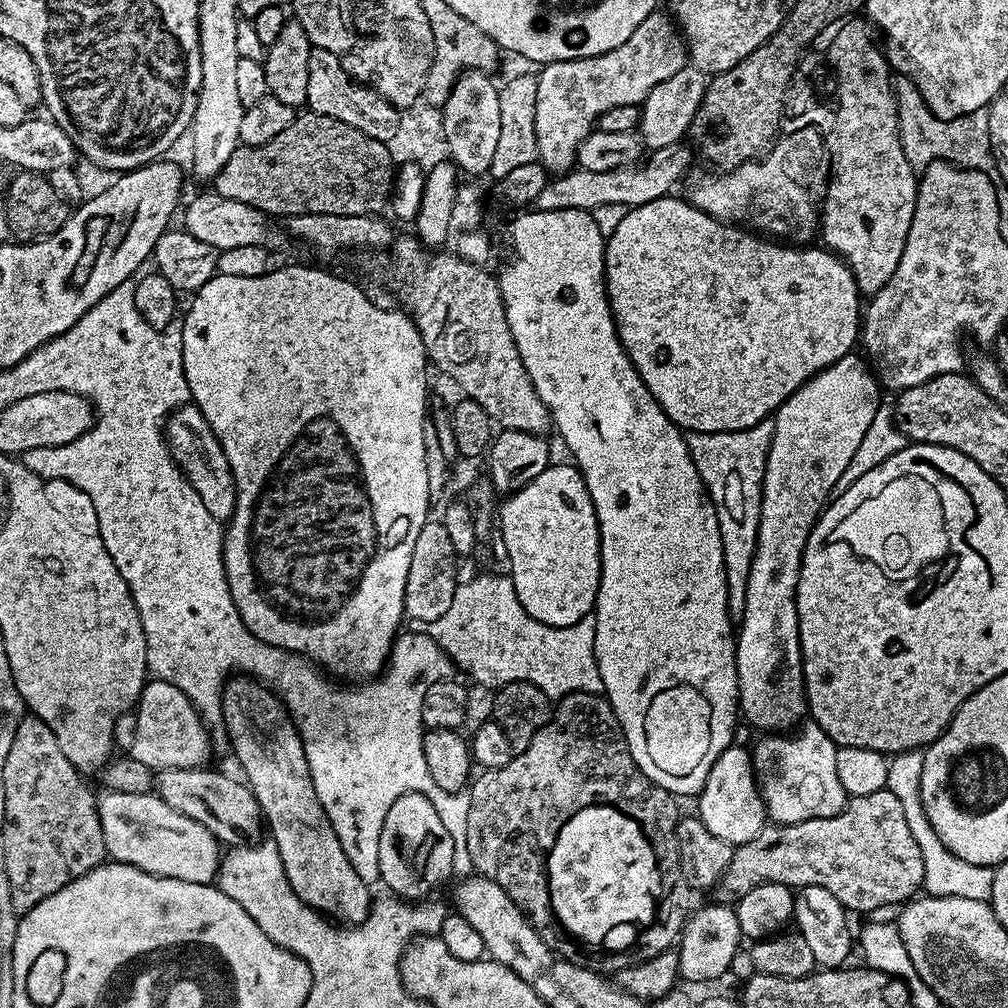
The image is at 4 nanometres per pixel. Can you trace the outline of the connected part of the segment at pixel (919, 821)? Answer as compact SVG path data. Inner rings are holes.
M923 751L897 752L889 759L886 774L886 788L892 791L894 798L898 798L898 802L902 802L902 810L906 814L910 834L914 834L914 842L918 842L918 850L922 850L923 891L930 896L991 901L995 871L986 866L978 866L974 862L966 862L966 858L958 858L958 854L951 852L942 842L942 838L934 834L934 826L930 826L930 818L926 818L926 810L922 806L920 793L923 761Z

